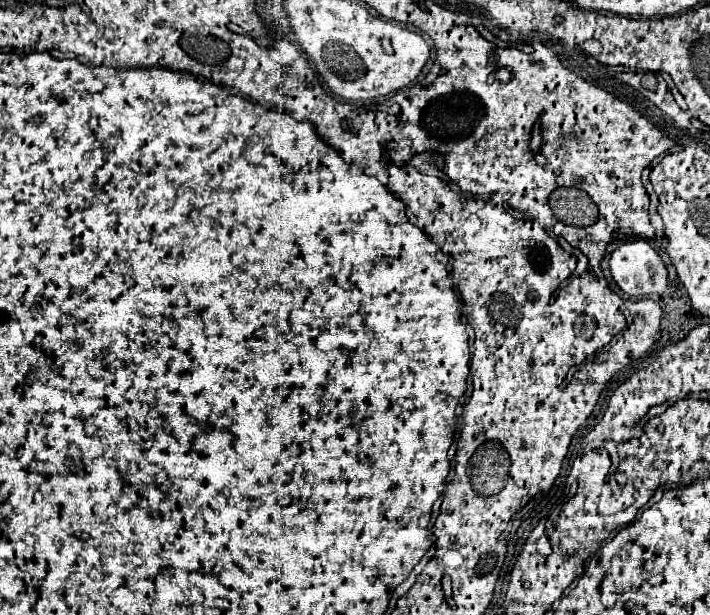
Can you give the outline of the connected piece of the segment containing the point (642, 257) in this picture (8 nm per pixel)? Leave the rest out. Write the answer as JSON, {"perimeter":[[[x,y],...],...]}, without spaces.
{"perimeter":[[[630,239],[618,245],[610,255],[610,273],[630,297],[662,295],[668,287],[668,271],[646,239]]]}

